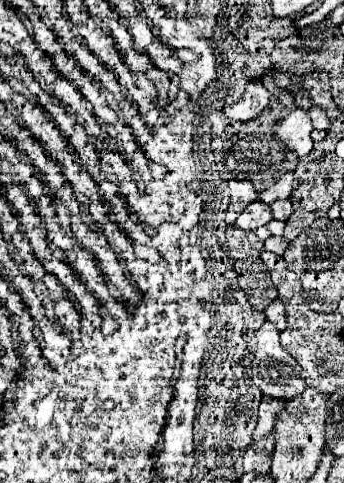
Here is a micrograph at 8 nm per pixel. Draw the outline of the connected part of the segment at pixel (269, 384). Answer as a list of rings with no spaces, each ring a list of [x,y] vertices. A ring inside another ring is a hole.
[[[266,321],[258,329],[256,339],[258,339],[258,349],[256,349],[256,355],[254,355],[254,375],[252,375],[252,381],[256,383],[256,387],[260,387],[260,391],[268,397],[282,397],[286,401],[290,401],[290,399],[298,397],[302,391],[306,391],[308,385],[300,377],[302,369],[298,367],[298,361],[288,351],[282,349],[280,333],[274,327],[274,323]]]

